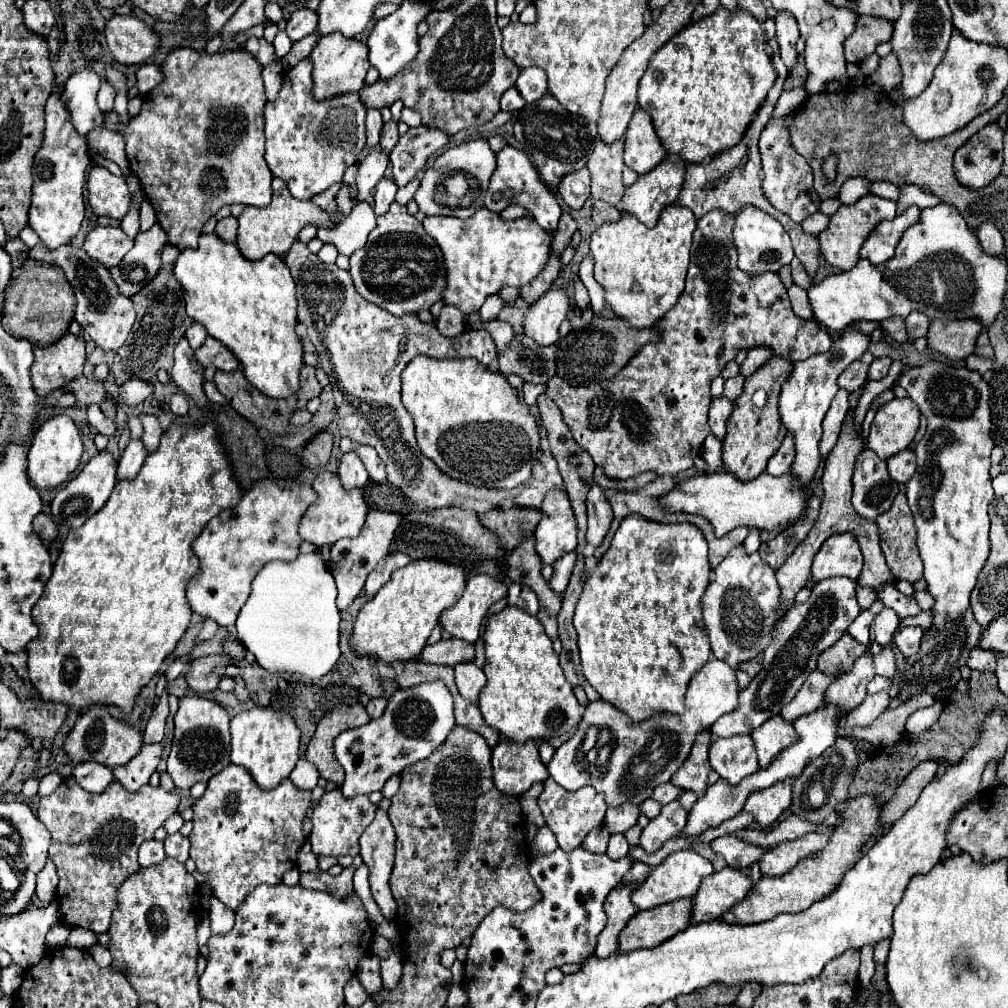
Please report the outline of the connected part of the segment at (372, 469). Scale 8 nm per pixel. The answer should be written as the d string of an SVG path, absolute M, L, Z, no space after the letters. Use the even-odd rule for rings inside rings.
M359 445L357 449L357 455L361 457L369 477L377 483L385 481L385 469L383 469L383 461L379 461L379 455L375 453L375 449L371 449L371 445Z

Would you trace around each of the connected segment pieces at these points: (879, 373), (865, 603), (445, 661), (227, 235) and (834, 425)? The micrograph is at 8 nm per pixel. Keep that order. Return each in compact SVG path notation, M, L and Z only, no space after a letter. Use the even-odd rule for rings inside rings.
M877 357L871 365L869 365L869 371L867 371L867 379L883 379L889 371L889 365L891 365L891 357Z
M857 583L857 599L863 609L869 609L877 599L877 591L873 587L863 587Z
M447 639L447 641L439 641L435 645L427 645L421 653L423 661L431 661L431 663L439 663L439 665L457 665L457 663L467 663L473 661L475 657L475 645L467 643L463 639Z
M225 217L217 223L215 235L221 237L223 241L235 241L237 237L237 219L235 217Z
M839 389L839 393L835 395L825 419L823 419L823 437L821 437L821 443L819 443L819 451L823 457L827 457L839 437L839 431L841 431L841 423L845 421L845 415L847 415L847 409L849 409L849 403L847 403L847 391L845 389Z

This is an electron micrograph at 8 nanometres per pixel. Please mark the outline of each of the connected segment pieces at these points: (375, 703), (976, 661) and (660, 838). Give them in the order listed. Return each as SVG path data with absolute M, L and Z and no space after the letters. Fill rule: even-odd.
M377 697L377 699L371 699L371 701L365 705L365 709L367 709L367 713L369 713L373 719L377 719L377 717L381 717L381 715L383 715L385 705L387 705L387 699Z
M979 645L969 653L967 659L969 669L977 669L977 671L995 671L995 653L981 649Z
M671 801L663 807L661 815L651 819L649 825L641 833L641 847L647 853L653 853L661 849L661 845L675 837L679 829L683 829L683 823L687 823L687 811L681 807L679 801Z

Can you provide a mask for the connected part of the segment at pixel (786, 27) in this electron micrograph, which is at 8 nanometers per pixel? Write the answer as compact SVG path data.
M779 13L777 19L777 43L779 43L779 53L783 63L787 65L789 71L793 71L795 63L797 63L797 49L795 43L799 39L799 27L795 17L791 17L789 13Z

